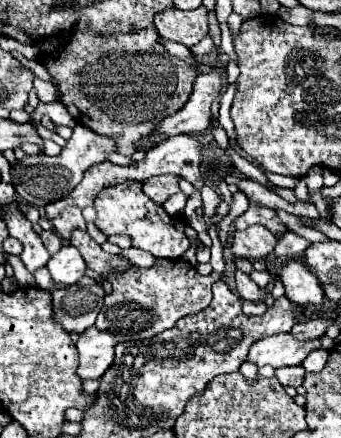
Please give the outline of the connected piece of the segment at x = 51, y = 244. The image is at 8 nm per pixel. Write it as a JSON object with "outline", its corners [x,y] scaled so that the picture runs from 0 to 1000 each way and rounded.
{"outline":[[[123,527],[117,541],[123,541],[123,555],[129,555],[129,564],[141,568],[147,582],[158,582],[182,564],[182,546],[158,527]]]}

